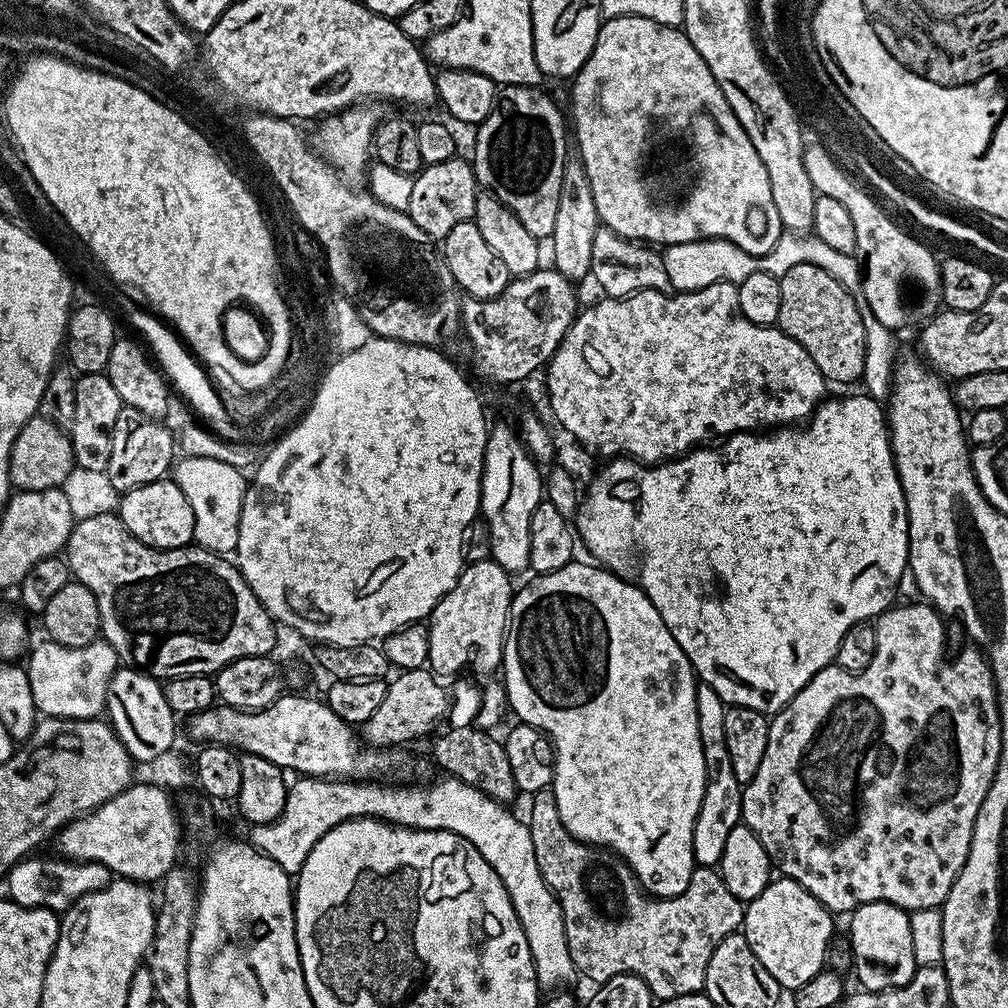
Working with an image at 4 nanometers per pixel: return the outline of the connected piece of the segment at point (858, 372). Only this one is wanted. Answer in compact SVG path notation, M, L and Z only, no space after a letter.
M816 265L793 266L780 278L782 306L778 306L778 327L786 333L818 366L825 381L836 384L852 384L864 375L866 362L866 330L862 326L862 314L854 306L854 298L846 294L838 278L830 278L826 270Z

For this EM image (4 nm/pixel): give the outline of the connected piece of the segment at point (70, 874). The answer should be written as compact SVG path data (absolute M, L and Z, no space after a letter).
M29 854L9 870L7 899L27 908L49 908L57 914L72 907L78 898L107 886L110 873L106 866L89 860L69 860L52 856Z

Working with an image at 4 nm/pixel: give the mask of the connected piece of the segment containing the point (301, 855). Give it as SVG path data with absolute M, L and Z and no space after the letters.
M296 778L288 785L288 797L284 809L276 820L268 824L253 824L250 831L250 843L262 854L266 854L282 870L289 874L299 872L306 854L334 826L347 820L357 820L363 816L370 816L374 820L386 820L389 824L399 824L402 828L421 828L427 832L453 832L466 842L470 842L486 858L486 862L496 871L500 881L506 886L510 902L518 914L518 922L526 934L526 942L530 946L530 954L534 962L536 982L544 990L560 990L572 979L577 979L578 973L574 962L570 958L570 946L566 942L566 926L562 918L560 904L556 900L555 892L551 892L538 870L538 862L534 858L534 842L530 842L530 830L523 819L520 820L511 811L511 807L502 805L494 798L482 794L474 786L461 780L451 778L433 779L431 782L421 783L419 786L401 786L391 782L361 782L351 778Z

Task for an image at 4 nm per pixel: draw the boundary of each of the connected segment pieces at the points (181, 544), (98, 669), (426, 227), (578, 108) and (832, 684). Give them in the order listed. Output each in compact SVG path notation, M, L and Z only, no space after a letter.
M171 478L155 480L146 486L123 493L119 497L118 515L126 530L151 548L186 548L194 540L194 510L186 502L186 494Z
M103 638L77 648L43 643L33 652L31 649L26 656L30 690L34 693L37 713L41 717L61 716L67 720L99 717L108 703L108 683L118 667L115 650Z
M453 158L437 164L425 164L412 181L408 216L414 222L414 226L418 226L418 230L422 230L434 242L443 241L444 236L450 234L450 230L454 230L454 226L458 226L458 222L473 219L475 214L475 200L478 195L476 171L473 170L471 163L467 159L460 159Z
M641 16L605 19L600 26L593 52L570 85L572 85L570 124L571 127L572 124L576 127L574 144L575 147L576 144L580 147L578 155L586 166L586 174L590 178L590 190L594 190L594 206L598 206L603 227L623 236L626 240L643 242L648 246L694 243L696 240L729 240L734 246L741 247L754 256L766 255L778 242L782 229L778 209L774 207L774 194L770 194L770 178L766 174L766 166L762 166L762 158L758 158L758 150L754 150L754 142L750 142L738 118L734 118L734 110L730 110L714 74L710 74L710 66L702 62L702 54L694 50L694 46L679 27L659 24Z
M927 602L919 603L908 604L905 608L892 606L889 607L888 611L882 612L875 617L874 623L878 634L878 646L874 654L874 662L870 662L870 666L866 666L866 670L854 673L835 666L823 668L818 674L814 674L814 678L810 678L810 682L806 682L806 686L802 686L802 690L798 690L798 694L794 694L794 698L785 708L780 709L779 712L771 717L768 726L770 738L766 742L766 755L762 758L762 766L758 766L758 774L754 774L751 782L743 785L743 823L747 824L750 830L754 830L754 834L758 834L758 842L762 842L762 846L766 850L768 857L771 858L773 865L779 871L781 868L784 871L781 873L787 879L798 882L810 894L814 894L814 898L818 898L818 902L822 902L822 906L826 906L829 912L833 914L839 914L839 912L851 914L858 906L869 904L870 902L886 902L903 908L909 913L917 912L923 908L940 908L944 903L944 899L950 894L950 886L954 886L954 882L966 862L966 854L970 854L970 838L974 834L974 822L978 818L978 810L982 806L984 795L990 790L990 782L994 778L996 767L998 766L1000 747L1002 746L1002 730L1000 729L1000 704L996 701L996 683L992 677L992 668L986 662L984 653L975 646L968 646L965 652L958 653L956 660L944 660L944 620L940 617L943 615L933 608L931 604Z

